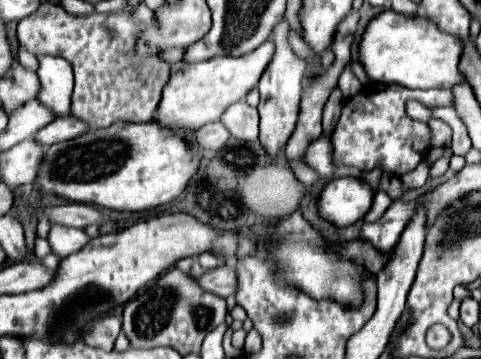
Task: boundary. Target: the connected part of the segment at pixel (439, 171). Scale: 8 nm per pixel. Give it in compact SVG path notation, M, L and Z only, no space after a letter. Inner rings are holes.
M448 142L448 144L444 144L444 156L442 158L438 158L436 162L434 162L434 166L430 168L430 178L438 178L438 176L442 176L446 170L448 170L448 164L450 164L450 158L452 158L452 144Z

